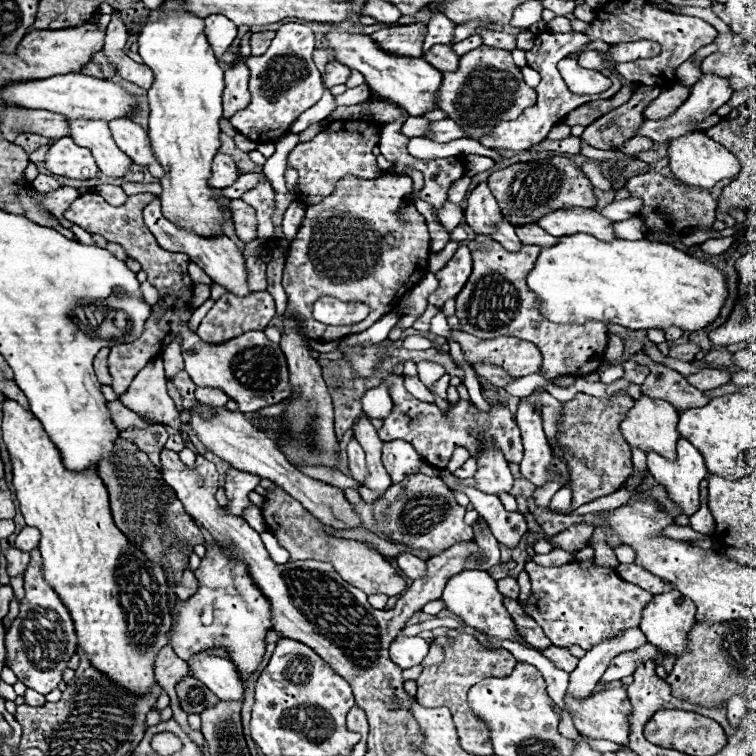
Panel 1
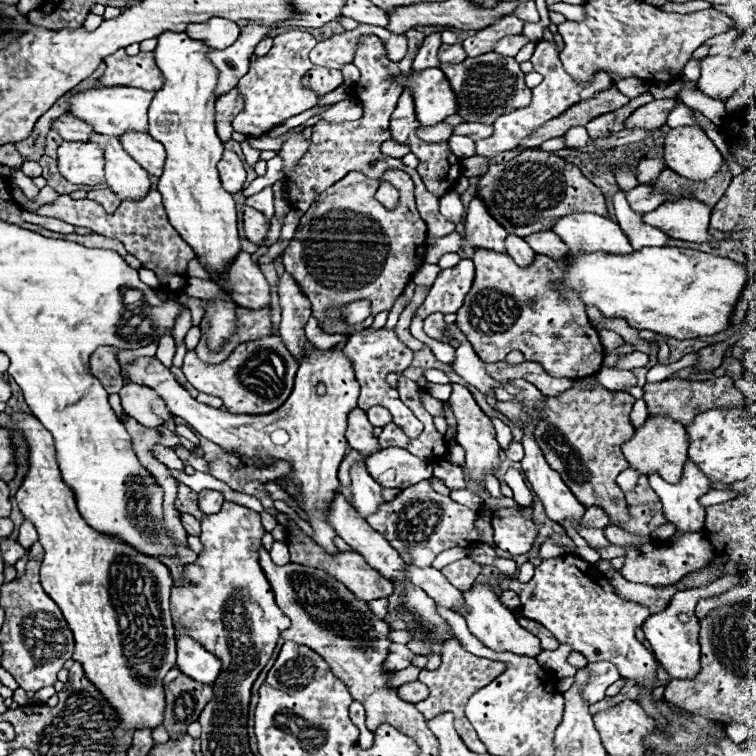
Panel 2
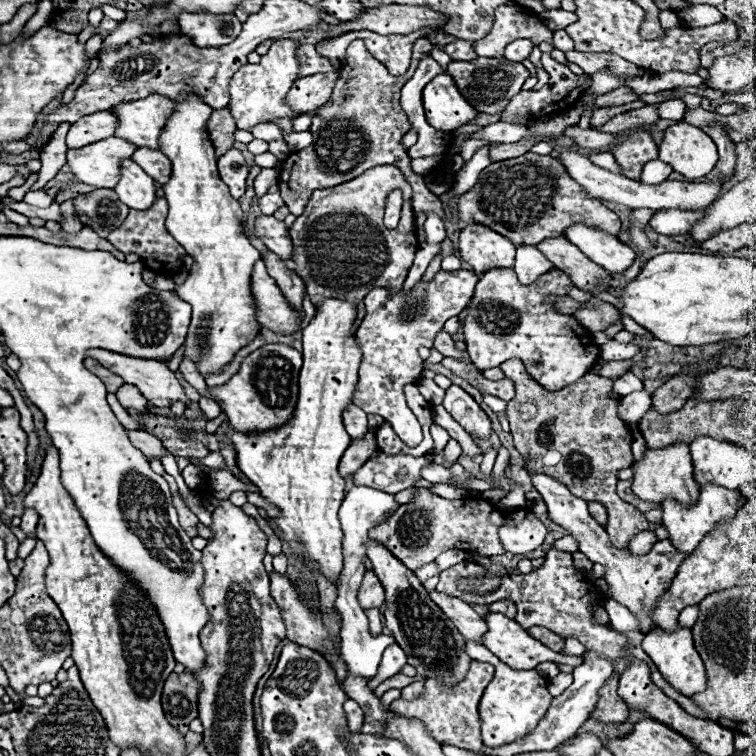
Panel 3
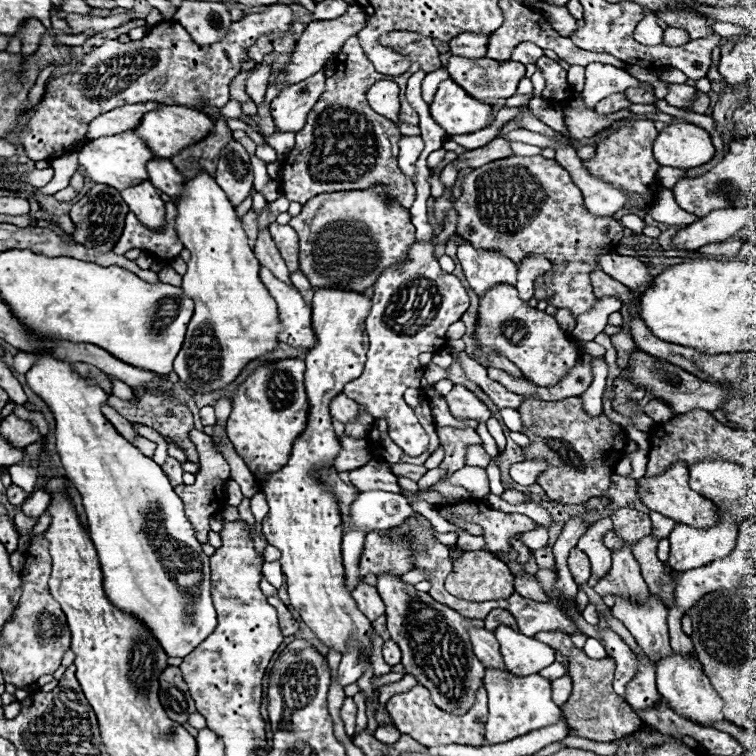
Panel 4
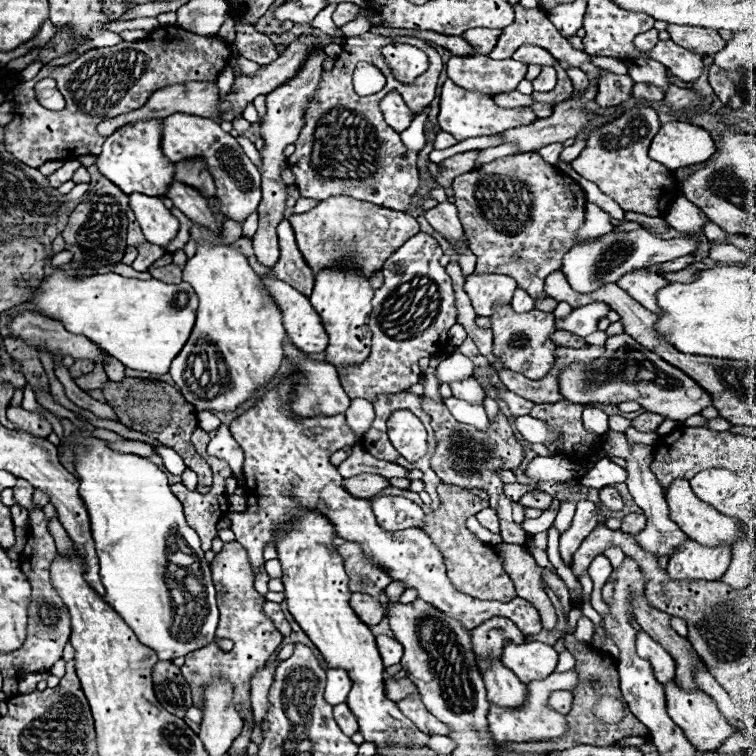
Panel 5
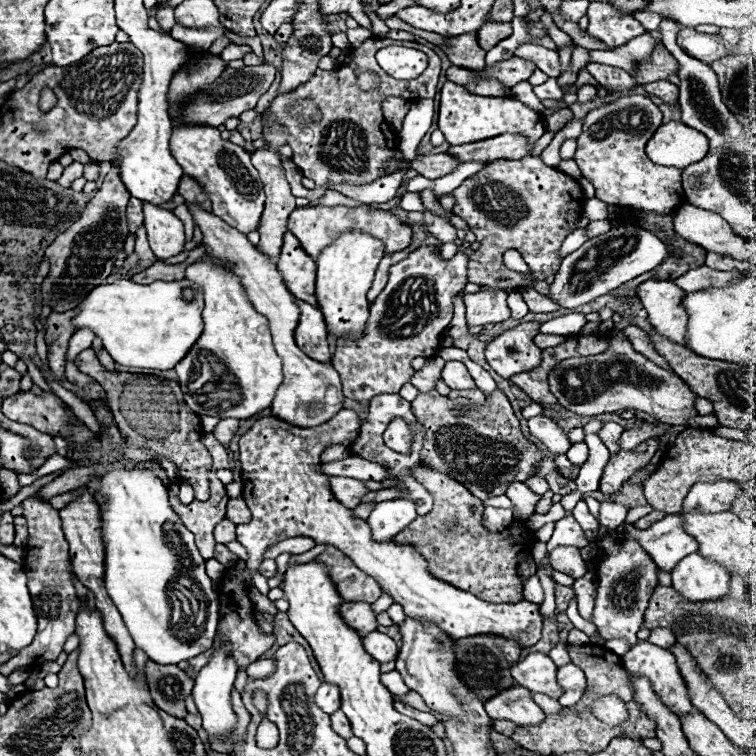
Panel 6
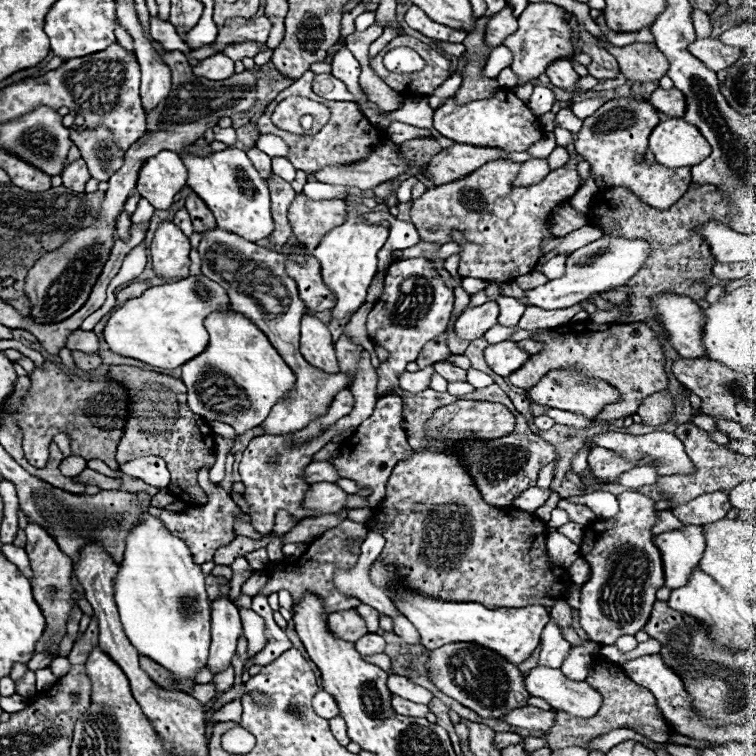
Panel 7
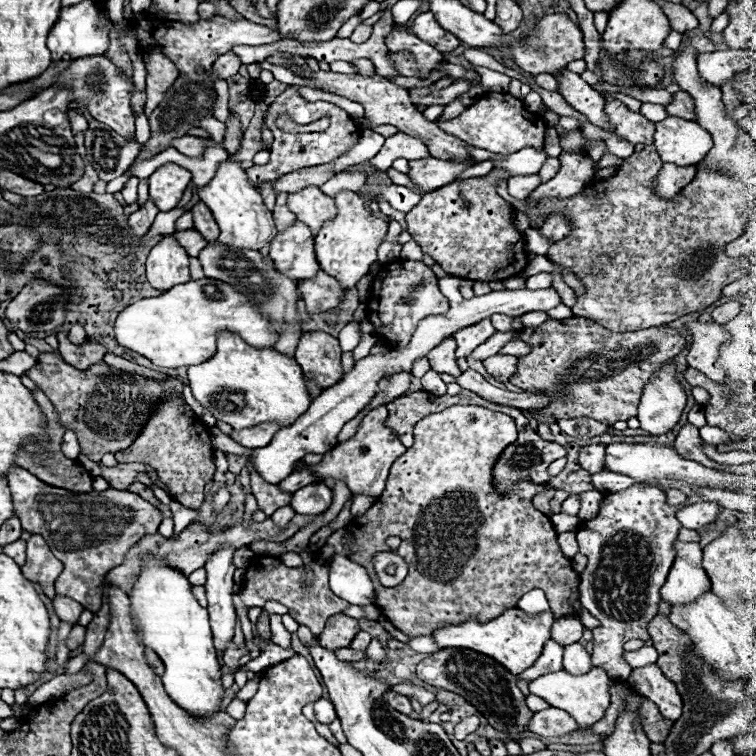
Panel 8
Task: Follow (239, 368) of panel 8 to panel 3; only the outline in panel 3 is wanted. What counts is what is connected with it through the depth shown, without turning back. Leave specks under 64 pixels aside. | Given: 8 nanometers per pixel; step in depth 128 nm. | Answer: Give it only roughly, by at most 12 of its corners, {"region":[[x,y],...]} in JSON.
{"region":[[196,96],[162,132],[166,226],[194,258],[184,358],[220,374],[260,332],[260,252]]}

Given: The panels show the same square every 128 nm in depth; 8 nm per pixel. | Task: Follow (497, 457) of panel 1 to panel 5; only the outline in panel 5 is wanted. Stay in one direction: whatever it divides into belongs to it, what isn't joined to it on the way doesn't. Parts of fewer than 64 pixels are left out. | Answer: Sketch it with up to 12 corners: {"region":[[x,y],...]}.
{"region":[[474,378],[452,382],[452,396],[482,404],[484,390]]}

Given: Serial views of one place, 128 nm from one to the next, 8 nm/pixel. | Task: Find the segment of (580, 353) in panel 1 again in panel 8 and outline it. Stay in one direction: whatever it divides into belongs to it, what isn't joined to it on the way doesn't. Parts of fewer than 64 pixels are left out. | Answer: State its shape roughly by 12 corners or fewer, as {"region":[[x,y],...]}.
{"region":[[494,354],[484,360],[486,372],[508,382],[516,372],[516,356]]}

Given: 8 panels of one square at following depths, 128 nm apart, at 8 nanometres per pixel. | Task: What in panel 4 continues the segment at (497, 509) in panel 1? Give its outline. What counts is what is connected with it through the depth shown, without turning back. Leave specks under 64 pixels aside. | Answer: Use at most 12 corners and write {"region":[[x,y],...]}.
{"region":[[542,526],[524,532],[524,542],[532,552],[544,548],[548,530]]}

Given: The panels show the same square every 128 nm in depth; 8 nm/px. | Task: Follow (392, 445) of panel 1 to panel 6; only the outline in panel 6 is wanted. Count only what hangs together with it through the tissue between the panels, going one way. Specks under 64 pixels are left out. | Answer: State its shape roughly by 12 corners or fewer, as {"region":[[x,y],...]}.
{"region":[[330,478],[330,490],[340,504],[356,508],[368,492],[354,478]]}

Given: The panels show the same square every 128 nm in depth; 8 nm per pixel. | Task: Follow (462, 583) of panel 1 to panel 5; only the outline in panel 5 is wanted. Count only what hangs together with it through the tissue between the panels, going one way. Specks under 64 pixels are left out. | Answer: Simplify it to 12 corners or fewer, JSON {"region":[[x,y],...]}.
{"region":[[542,642],[506,644],[502,664],[524,684],[550,676],[558,652]]}

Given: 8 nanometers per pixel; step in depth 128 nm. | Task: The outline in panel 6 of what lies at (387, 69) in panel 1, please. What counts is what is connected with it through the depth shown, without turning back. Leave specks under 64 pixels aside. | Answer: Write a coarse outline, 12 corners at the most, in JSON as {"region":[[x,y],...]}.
{"region":[[442,86],[438,128],[452,146],[522,134],[544,120],[514,98]]}

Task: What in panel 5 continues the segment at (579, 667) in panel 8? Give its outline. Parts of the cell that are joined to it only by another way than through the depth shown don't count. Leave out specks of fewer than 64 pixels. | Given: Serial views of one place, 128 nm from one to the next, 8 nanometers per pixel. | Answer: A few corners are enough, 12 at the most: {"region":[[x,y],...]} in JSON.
{"region":[[576,670],[528,684],[524,708],[490,706],[496,742],[556,738],[562,714],[548,712],[548,694],[573,691]]}

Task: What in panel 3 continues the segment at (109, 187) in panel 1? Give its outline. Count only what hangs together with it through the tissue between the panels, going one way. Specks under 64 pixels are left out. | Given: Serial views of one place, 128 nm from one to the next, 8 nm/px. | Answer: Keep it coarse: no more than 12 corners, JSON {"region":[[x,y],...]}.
{"region":[[98,188],[74,198],[104,240],[128,216],[114,190]]}

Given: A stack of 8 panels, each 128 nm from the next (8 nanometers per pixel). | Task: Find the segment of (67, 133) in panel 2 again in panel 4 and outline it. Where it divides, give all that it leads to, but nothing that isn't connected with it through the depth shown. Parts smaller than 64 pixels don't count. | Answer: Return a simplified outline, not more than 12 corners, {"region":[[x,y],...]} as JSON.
{"region":[[158,102],[128,104],[100,114],[86,140],[134,130]]}

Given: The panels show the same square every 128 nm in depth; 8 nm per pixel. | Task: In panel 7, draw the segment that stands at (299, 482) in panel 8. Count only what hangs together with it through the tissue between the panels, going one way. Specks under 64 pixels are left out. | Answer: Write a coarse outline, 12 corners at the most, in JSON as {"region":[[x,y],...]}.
{"region":[[328,462],[306,466],[306,482],[336,482],[340,476]]}

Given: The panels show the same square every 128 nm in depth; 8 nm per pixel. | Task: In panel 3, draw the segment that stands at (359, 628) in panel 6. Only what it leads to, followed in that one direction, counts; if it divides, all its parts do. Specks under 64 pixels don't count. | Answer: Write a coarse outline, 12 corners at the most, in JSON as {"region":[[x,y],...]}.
{"region":[[374,572],[364,574],[358,602],[364,610],[384,604],[384,588]]}

